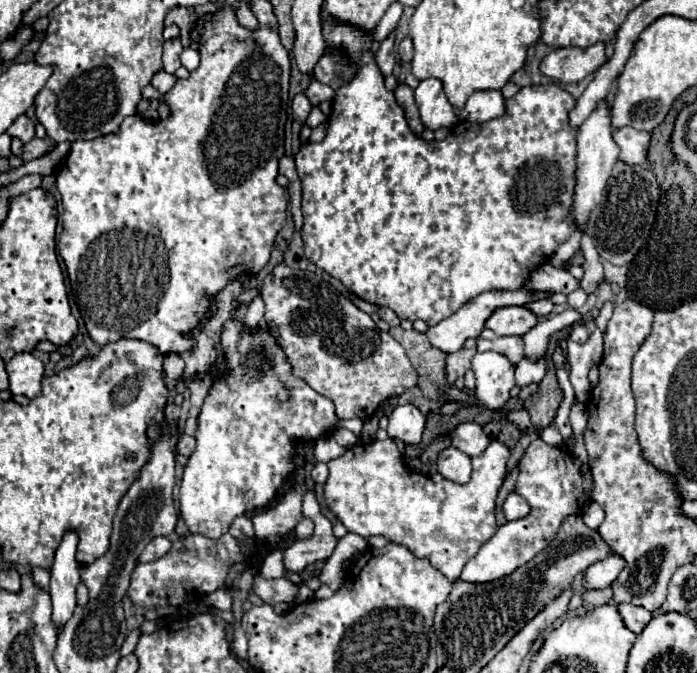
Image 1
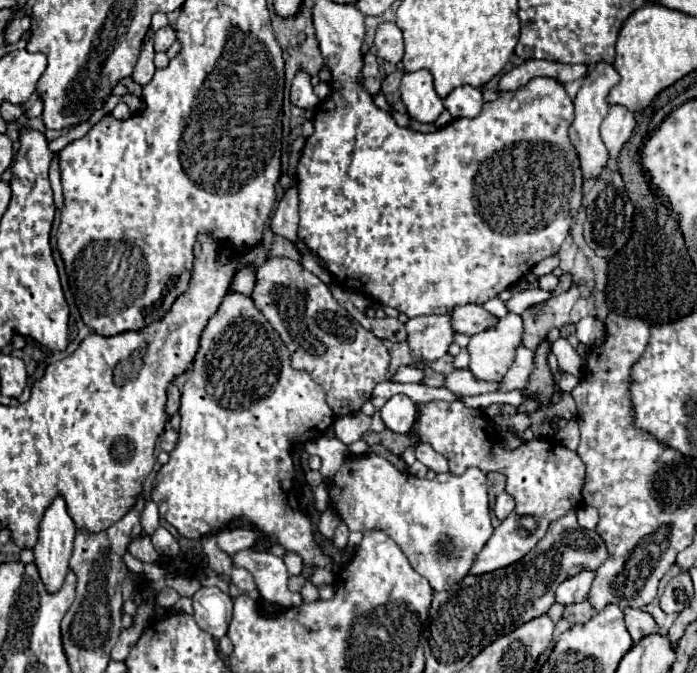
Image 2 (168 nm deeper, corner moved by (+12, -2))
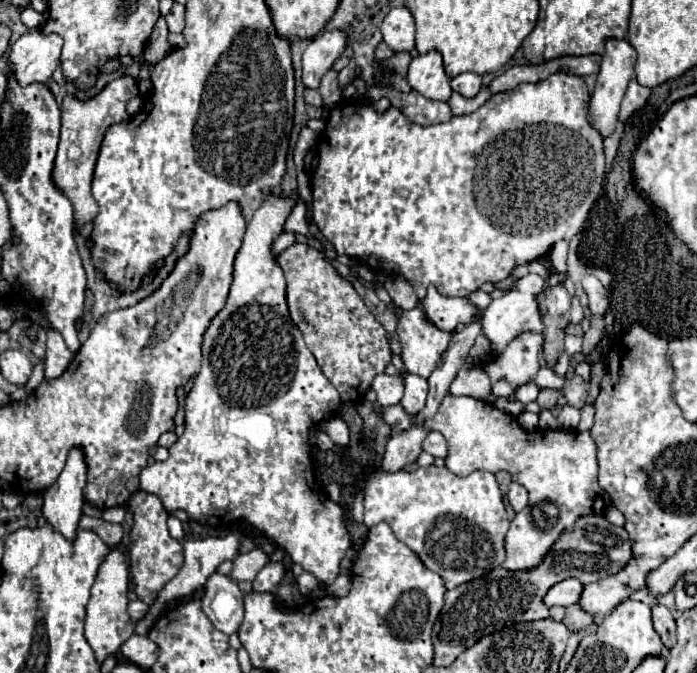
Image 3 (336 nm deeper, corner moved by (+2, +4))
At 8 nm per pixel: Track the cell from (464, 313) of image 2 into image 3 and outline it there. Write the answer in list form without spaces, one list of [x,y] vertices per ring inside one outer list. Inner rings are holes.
[[[432,284],[428,286],[428,292],[418,302],[418,306],[422,308],[426,320],[444,332],[452,332],[460,322],[468,324],[478,314],[478,308],[468,298],[442,296]]]

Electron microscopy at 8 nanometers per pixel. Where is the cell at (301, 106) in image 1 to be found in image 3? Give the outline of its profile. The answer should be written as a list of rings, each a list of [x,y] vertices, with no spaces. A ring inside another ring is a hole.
[[[328,30],[322,36],[316,36],[310,40],[302,54],[302,66],[304,66],[304,86],[306,88],[318,88],[322,76],[334,66],[334,62],[342,56],[348,44],[348,32],[344,30]]]

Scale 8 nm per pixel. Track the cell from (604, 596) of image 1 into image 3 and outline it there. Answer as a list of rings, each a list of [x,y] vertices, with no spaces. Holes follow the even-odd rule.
[[[572,604],[566,608],[564,624],[570,632],[580,632],[580,630],[588,628],[592,622],[594,622],[594,616],[590,616],[588,612],[582,612],[582,608],[578,608],[578,604]]]

